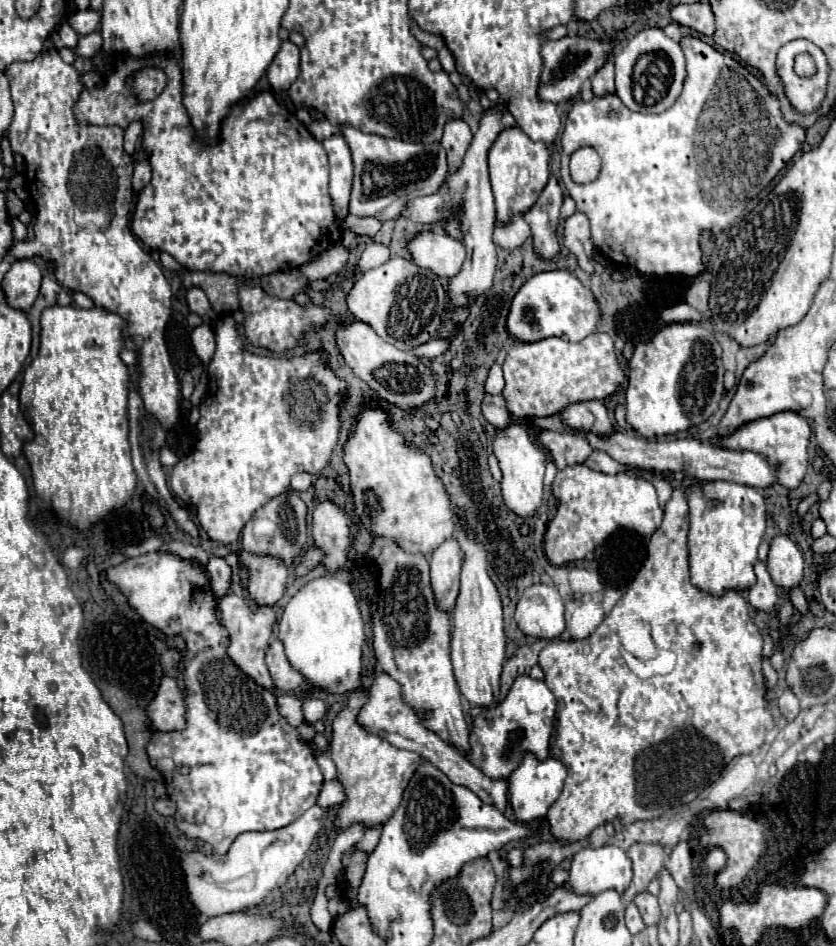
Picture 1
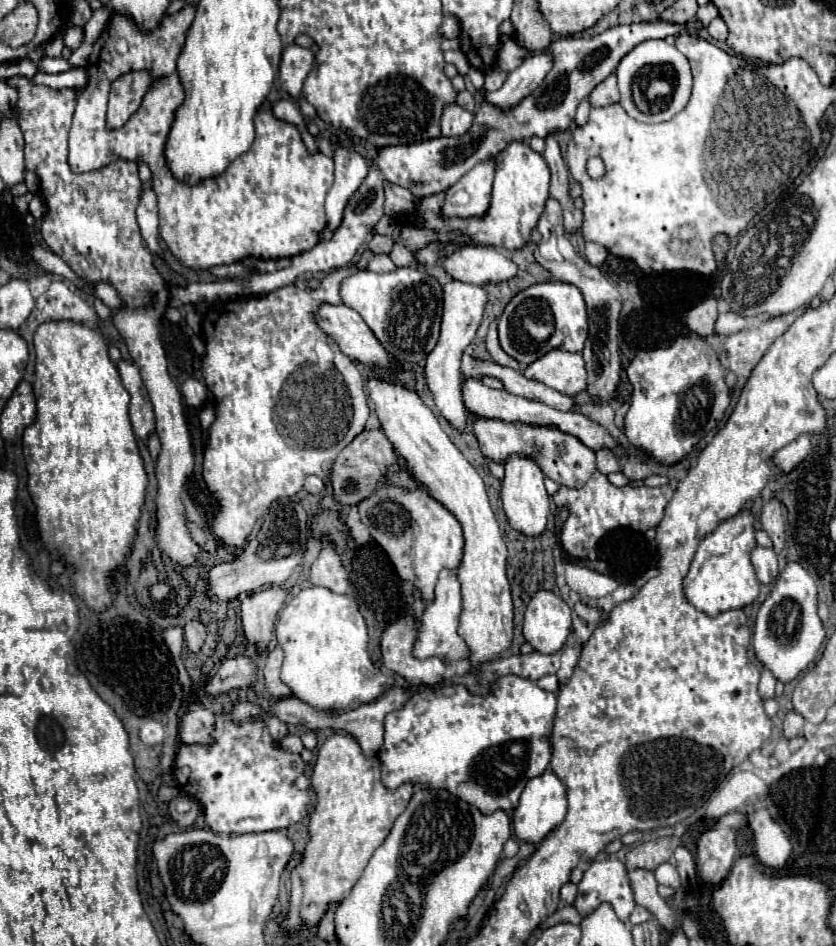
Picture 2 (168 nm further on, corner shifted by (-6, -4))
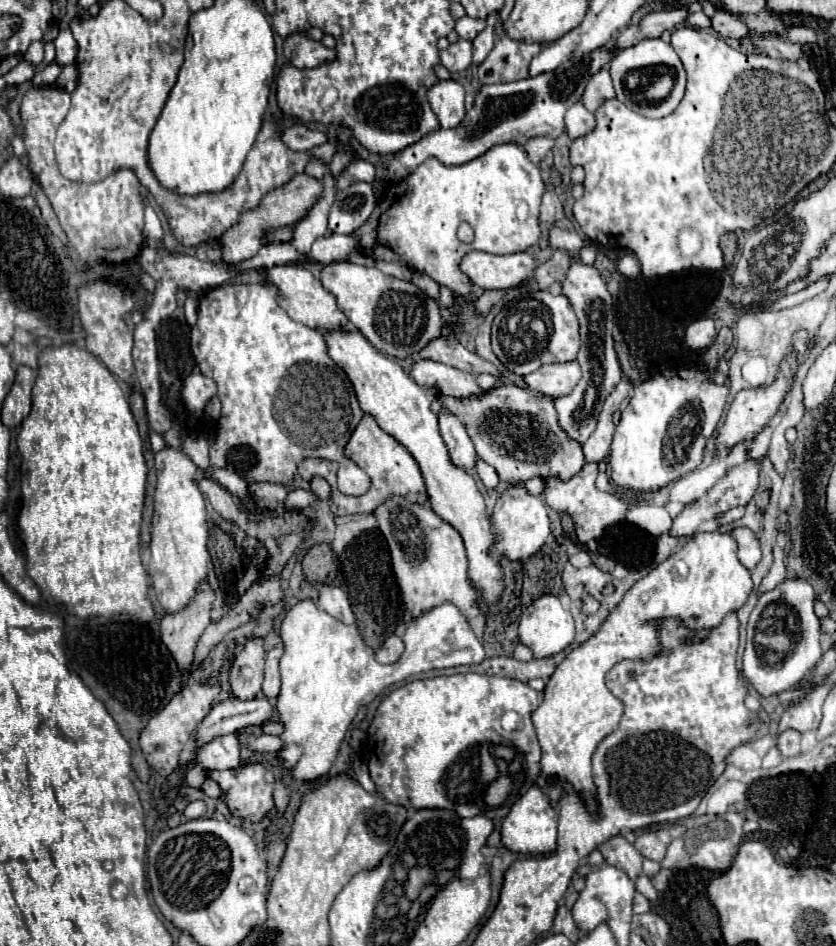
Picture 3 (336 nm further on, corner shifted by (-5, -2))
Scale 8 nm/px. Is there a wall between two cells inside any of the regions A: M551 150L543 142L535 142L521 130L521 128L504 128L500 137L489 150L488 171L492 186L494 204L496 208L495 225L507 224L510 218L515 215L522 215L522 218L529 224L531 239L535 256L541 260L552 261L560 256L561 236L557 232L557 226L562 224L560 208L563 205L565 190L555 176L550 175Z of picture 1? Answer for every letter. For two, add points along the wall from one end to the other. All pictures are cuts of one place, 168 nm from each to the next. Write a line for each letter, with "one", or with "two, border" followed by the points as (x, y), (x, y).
A: two, border (550, 175), (538, 194), (537, 199), (522, 215)

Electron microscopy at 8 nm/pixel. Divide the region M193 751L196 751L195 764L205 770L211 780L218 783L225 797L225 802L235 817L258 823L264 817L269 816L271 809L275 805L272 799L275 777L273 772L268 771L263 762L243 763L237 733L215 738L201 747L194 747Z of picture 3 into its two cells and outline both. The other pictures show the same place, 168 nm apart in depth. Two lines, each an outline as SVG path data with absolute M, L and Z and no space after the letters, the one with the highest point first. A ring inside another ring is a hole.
M237 733L215 738L201 747L194 747L193 751L196 751L195 764L199 765L207 773L235 770L235 768L243 764Z
M263 762L243 763L241 766L238 766L238 768L235 768L235 770L208 772L207 776L218 783L225 797L225 802L235 817L258 823L263 820L264 817L269 816L271 809L275 805L272 799L275 777L273 772L268 771Z

